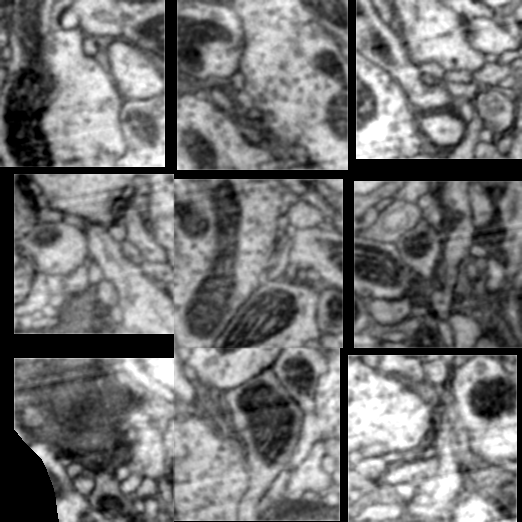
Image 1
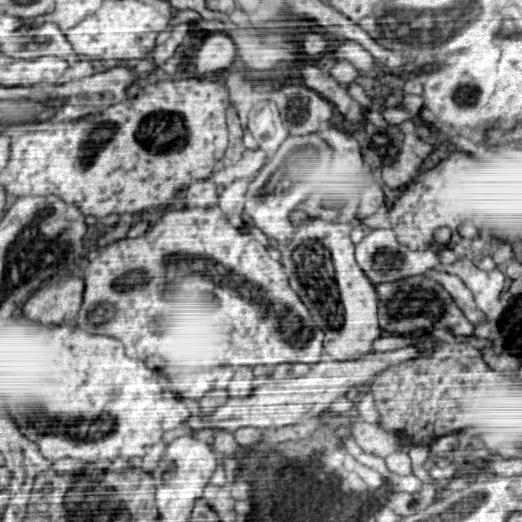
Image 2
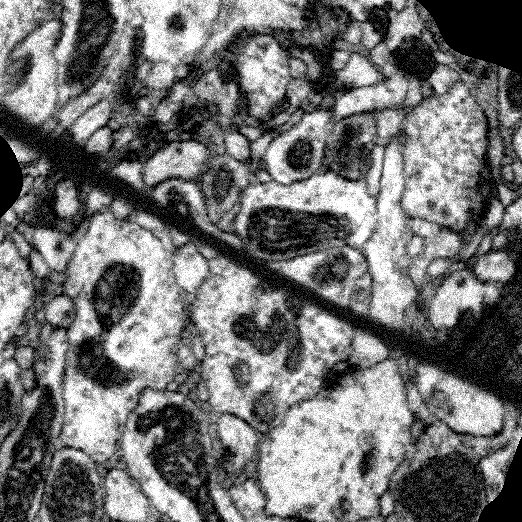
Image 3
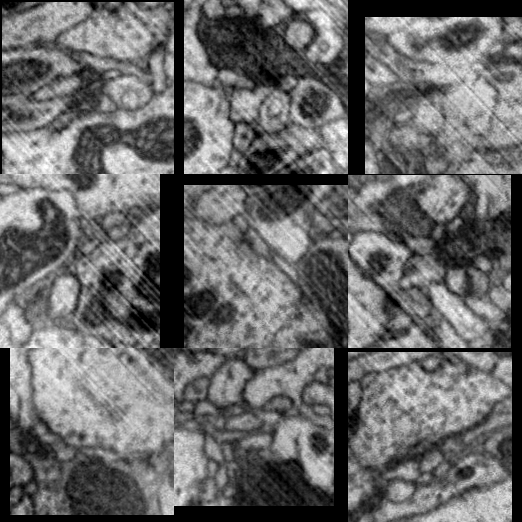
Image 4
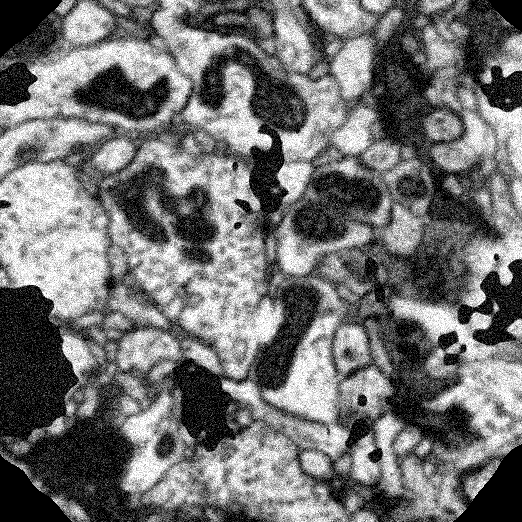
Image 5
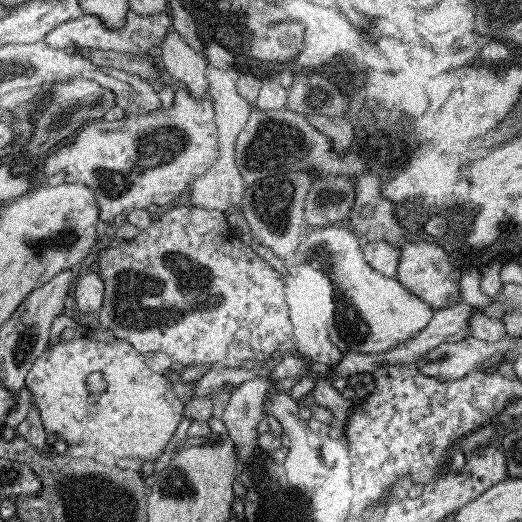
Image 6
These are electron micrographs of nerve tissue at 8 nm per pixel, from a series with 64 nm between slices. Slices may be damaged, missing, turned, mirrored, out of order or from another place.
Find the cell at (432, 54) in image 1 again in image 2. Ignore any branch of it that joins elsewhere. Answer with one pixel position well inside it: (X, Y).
(123, 29)

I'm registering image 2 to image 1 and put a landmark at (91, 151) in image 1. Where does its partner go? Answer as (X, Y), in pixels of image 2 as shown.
(106, 373)

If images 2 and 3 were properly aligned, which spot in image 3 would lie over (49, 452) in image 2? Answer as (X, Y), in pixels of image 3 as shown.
(372, 511)

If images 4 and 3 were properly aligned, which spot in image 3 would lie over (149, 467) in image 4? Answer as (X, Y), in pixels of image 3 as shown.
(427, 432)

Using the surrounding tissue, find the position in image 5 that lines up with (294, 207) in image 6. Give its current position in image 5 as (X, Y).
(323, 248)

